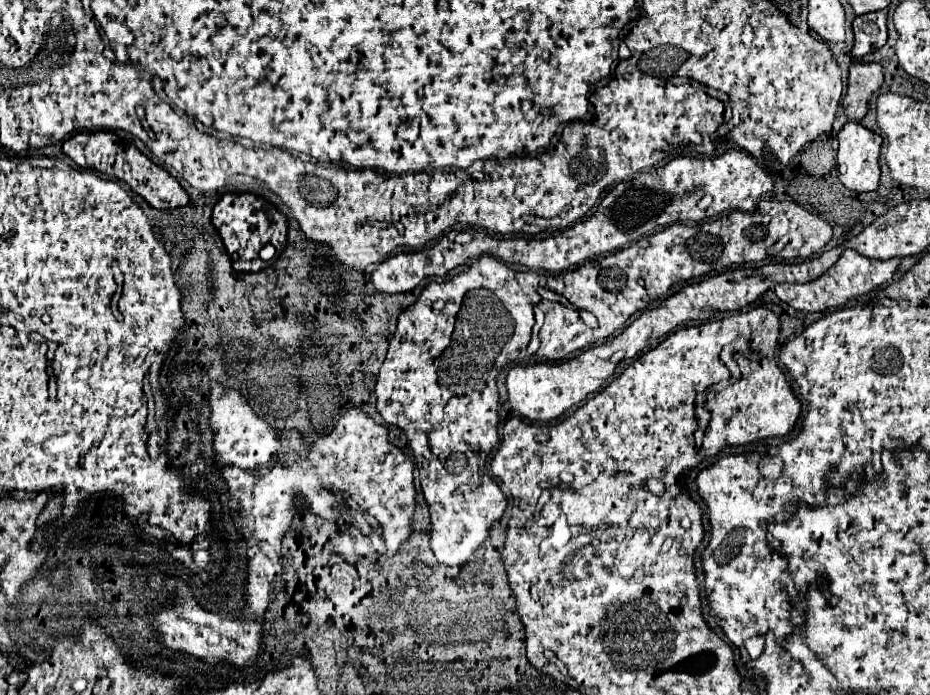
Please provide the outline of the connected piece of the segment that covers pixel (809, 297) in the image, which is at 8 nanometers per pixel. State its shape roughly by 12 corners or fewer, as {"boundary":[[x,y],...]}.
{"boundary":[[847,248],[811,284],[777,286],[801,312],[841,308],[889,282],[899,258]]}

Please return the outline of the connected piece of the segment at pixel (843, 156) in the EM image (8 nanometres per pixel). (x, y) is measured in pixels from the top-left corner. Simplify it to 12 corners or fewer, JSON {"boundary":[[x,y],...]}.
{"boundary":[[849,120],[837,134],[839,180],[879,186],[883,138]]}

